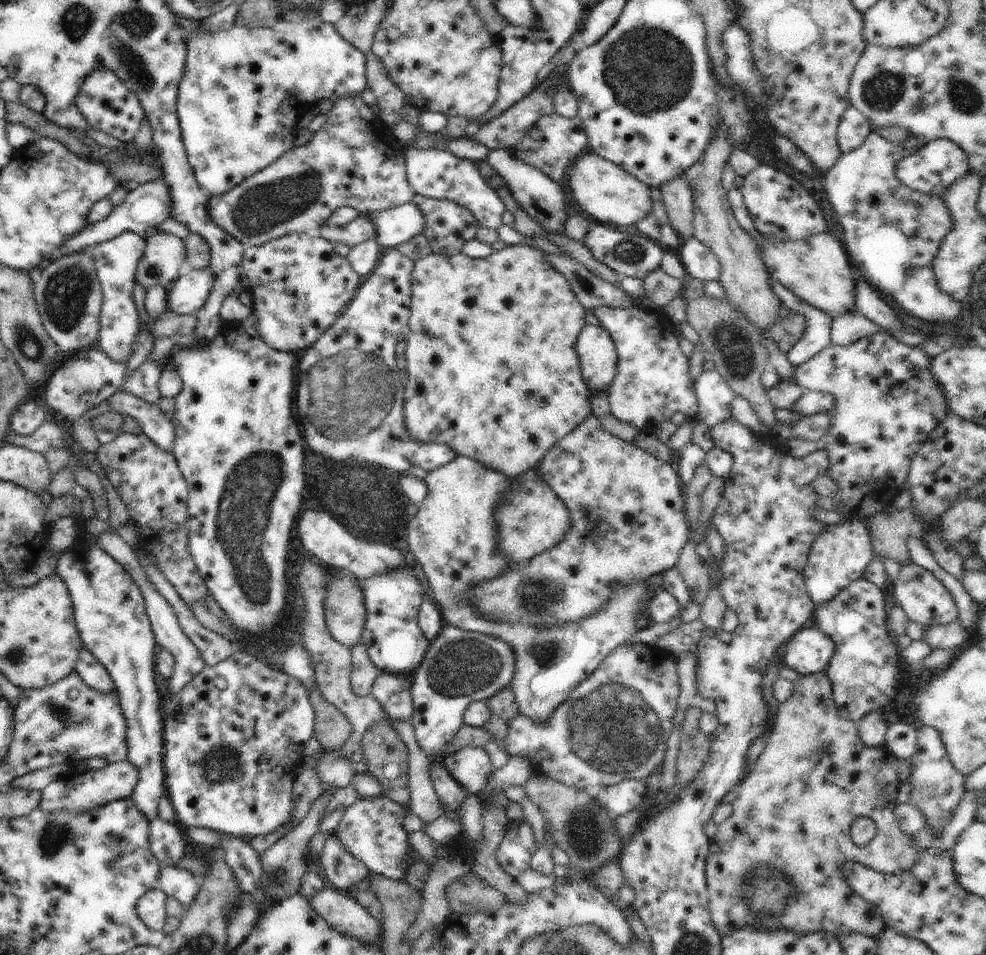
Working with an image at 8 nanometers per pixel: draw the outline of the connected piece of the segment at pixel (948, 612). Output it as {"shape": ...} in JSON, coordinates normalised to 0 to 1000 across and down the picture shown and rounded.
{"shape":[[[929,590],[917,592],[906,612],[908,630],[914,634],[922,649],[940,655],[962,654],[973,649],[973,639],[966,621],[942,598]]]}

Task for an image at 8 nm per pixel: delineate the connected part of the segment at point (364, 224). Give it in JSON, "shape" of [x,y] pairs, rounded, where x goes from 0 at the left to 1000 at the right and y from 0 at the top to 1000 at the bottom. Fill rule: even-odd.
{"shape":[[[365,223],[355,235],[346,238],[332,238],[327,236],[320,241],[314,242],[317,248],[327,248],[338,254],[349,254],[353,258],[361,258],[362,255],[381,251],[382,241],[379,231],[372,223]]]}

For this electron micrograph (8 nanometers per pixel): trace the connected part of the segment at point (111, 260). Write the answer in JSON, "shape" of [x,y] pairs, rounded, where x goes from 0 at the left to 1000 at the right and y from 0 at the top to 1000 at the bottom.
{"shape":[[[124,244],[110,253],[98,257],[92,264],[105,311],[100,331],[102,342],[95,364],[117,380],[129,381],[136,371],[138,352],[142,350],[143,335],[136,316],[135,304],[139,295],[137,285],[146,266],[147,255],[147,250],[139,244]]]}

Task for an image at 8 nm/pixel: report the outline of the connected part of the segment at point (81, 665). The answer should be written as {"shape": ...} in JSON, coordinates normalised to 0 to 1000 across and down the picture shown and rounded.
{"shape":[[[85,679],[81,680],[76,703],[89,720],[94,720],[104,728],[117,725],[117,716],[108,699]]]}

